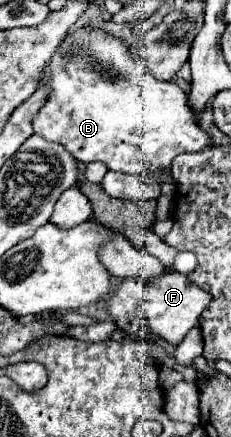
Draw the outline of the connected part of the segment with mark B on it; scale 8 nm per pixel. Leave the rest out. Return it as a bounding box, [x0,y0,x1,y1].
[33,28,211,174]

